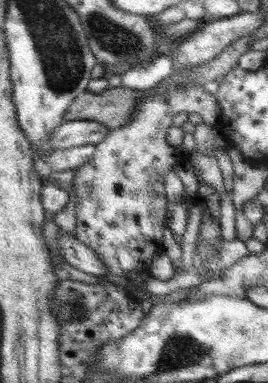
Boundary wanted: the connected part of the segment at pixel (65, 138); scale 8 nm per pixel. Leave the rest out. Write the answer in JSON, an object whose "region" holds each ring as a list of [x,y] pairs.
{"region":[[[77,120],[63,122],[49,137],[51,150],[73,148],[83,144],[99,144],[109,130],[94,121]]]}

